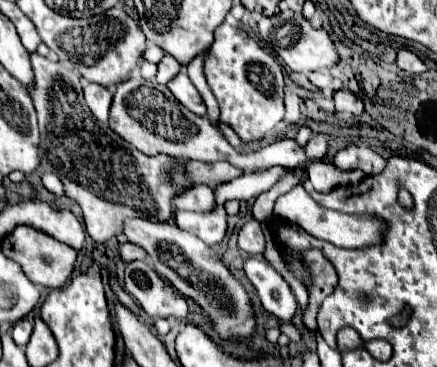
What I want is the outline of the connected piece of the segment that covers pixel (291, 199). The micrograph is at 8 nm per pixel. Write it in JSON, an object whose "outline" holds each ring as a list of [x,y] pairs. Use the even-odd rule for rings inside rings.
{"outline":[[[295,185],[289,193],[279,197],[275,201],[275,217],[287,219],[287,221],[295,221],[299,223],[307,233],[311,233],[313,237],[321,239],[321,241],[329,241],[333,245],[339,247],[347,247],[347,249],[359,249],[359,247],[371,247],[371,245],[381,245],[381,241],[385,241],[385,233],[389,229],[387,221],[381,217],[371,215],[351,215],[338,211],[329,211],[319,207],[303,189],[303,185]]]}

